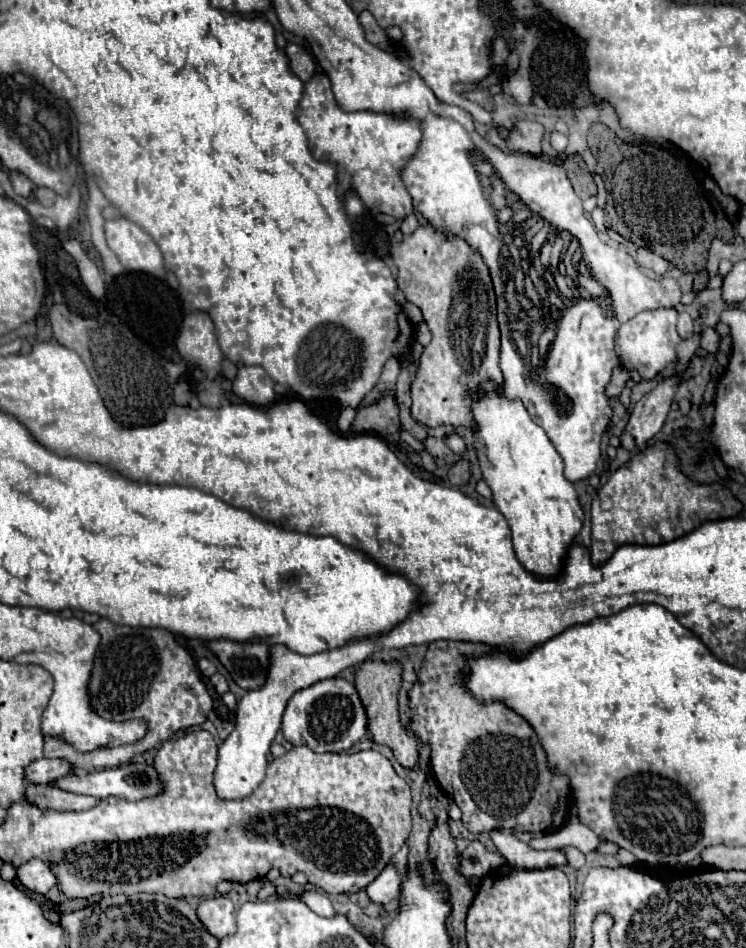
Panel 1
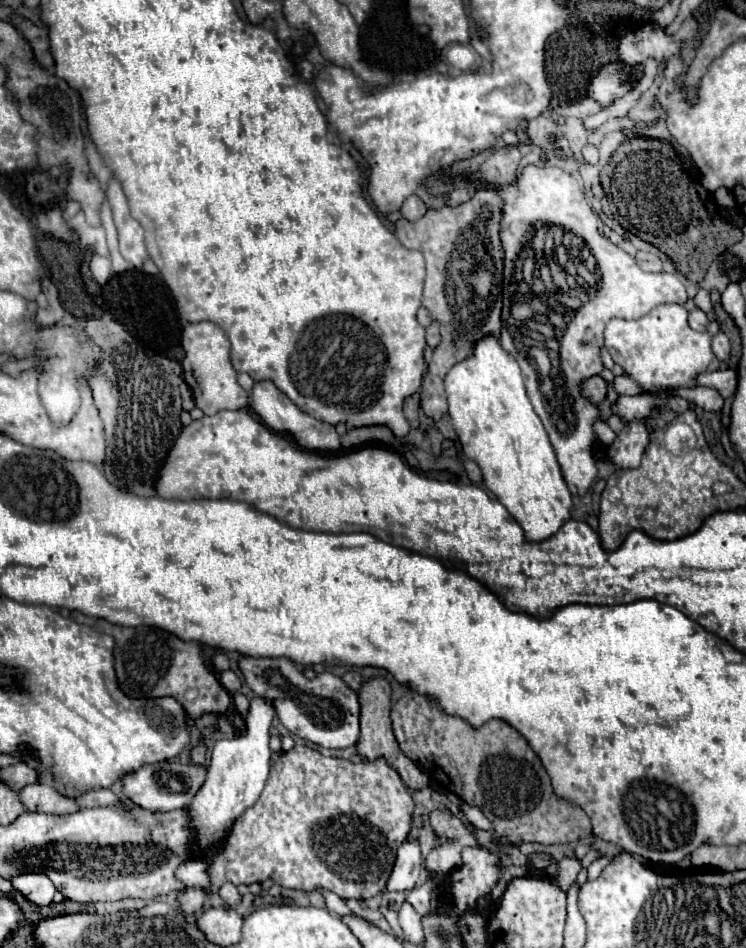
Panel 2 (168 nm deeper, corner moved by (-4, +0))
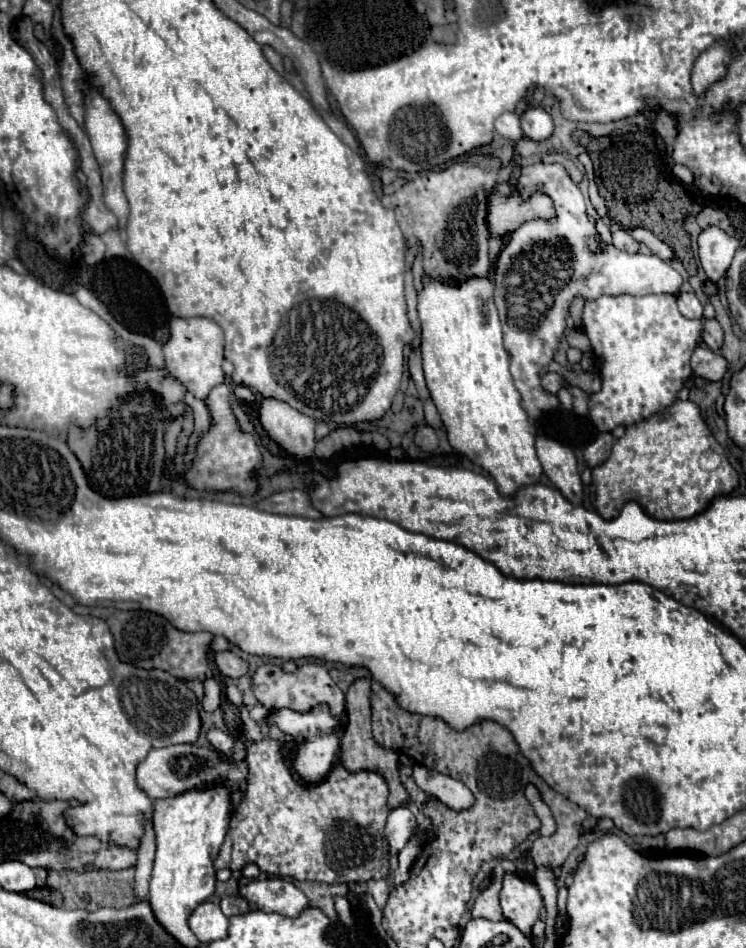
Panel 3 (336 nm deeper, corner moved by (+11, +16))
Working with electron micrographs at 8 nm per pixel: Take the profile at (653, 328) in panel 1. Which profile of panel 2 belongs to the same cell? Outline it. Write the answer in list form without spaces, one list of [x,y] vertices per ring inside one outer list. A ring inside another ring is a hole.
[[[662,304],[650,314],[638,320],[612,318],[604,330],[604,346],[612,360],[624,368],[646,394],[668,398],[670,390],[694,388],[696,376],[702,374],[712,358],[712,336],[708,332],[696,332],[688,326],[688,310],[680,304]]]

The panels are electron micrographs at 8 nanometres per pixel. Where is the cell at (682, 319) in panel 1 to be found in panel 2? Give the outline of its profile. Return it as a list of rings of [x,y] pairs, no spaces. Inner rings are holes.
[[[694,308],[694,310],[690,312],[688,322],[690,322],[690,328],[692,328],[692,330],[706,330],[706,326],[710,324],[708,316],[706,316],[700,308]]]

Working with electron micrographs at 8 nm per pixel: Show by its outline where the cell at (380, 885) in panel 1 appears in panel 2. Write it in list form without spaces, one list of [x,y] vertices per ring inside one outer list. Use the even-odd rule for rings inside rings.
[[[408,838],[398,848],[398,858],[392,870],[392,876],[388,880],[388,890],[412,890],[420,868],[422,868],[422,854],[420,854],[420,842],[414,838]]]

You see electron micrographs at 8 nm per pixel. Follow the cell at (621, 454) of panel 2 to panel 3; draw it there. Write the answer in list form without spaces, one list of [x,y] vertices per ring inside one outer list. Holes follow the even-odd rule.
[[[601,432],[601,434],[585,448],[585,460],[587,460],[587,464],[593,468],[593,466],[605,462],[605,460],[609,458],[609,454],[611,454],[613,442],[615,442],[615,438],[613,438],[611,432]]]

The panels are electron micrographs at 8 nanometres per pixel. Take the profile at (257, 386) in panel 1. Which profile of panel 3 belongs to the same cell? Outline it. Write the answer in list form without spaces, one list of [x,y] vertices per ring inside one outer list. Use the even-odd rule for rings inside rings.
[[[263,398],[259,406],[259,420],[265,432],[277,440],[289,454],[309,458],[315,450],[317,420],[291,408],[277,398]]]

